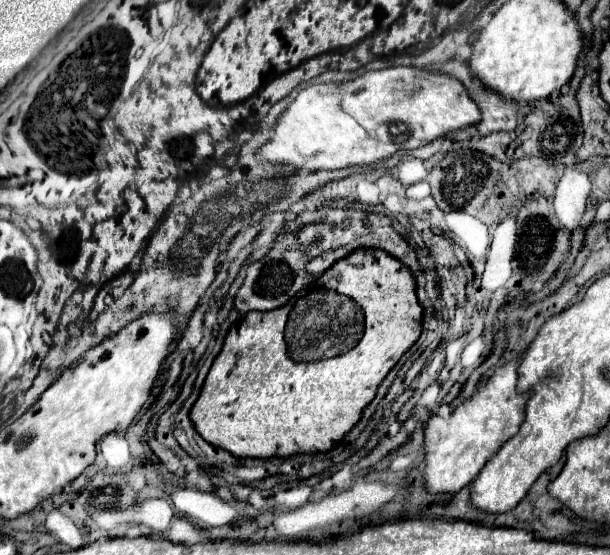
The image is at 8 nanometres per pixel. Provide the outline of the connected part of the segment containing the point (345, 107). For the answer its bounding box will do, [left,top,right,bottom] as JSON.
[258,66,482,170]

